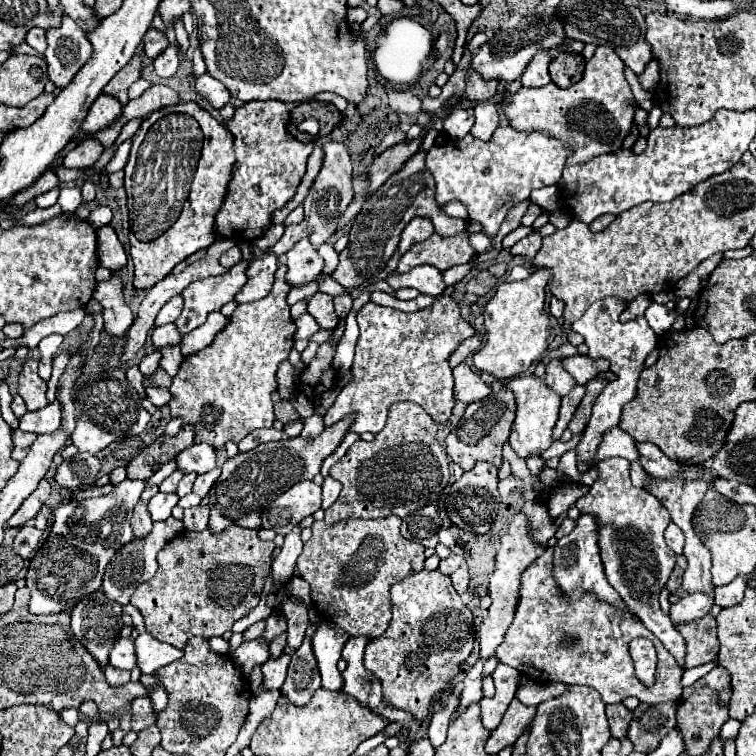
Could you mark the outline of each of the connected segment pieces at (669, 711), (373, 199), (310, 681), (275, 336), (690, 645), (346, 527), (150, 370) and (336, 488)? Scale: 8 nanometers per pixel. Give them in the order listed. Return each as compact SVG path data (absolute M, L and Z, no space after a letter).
M667 701L661 705L639 703L633 711L633 723L629 725L627 737L633 741L635 751L649 753L657 749L659 741L677 727L677 705Z
M421 149L405 163L405 167L401 167L401 171L397 171L397 175L391 175L377 189L377 195L373 193L363 203L363 209L355 217L353 229L349 233L349 245L347 249L341 251L339 267L333 271L331 277L343 287L359 287L363 281L377 277L393 257L403 227L415 217L429 217L435 225L435 233L441 237L459 235L463 231L473 233L481 231L477 223L465 223L465 219L453 219L441 211L433 195L433 177L429 175L429 171L423 173L423 185L421 185Z
M309 637L303 639L303 645L291 655L287 679L281 687L281 695L297 707L305 707L313 693L321 687L321 677L317 675L317 661L313 659Z
M285 265L275 273L273 289L267 297L237 305L227 325L213 343L193 355L187 355L169 387L171 417L183 419L183 427L193 425L195 441L221 449L227 441L239 443L259 427L273 427L271 393L277 389L277 367L287 361L293 349L295 321L285 301L289 285L285 283Z
M705 615L693 623L675 625L675 629L683 635L683 639L687 643L687 655L685 655L687 667L705 665L705 663L717 659L719 639L717 639L717 631L715 631L717 623L713 617Z
M381 517L381 519L347 519L335 525L325 525L323 521L315 521L311 531L311 539L303 545L303 553L297 561L297 573L311 585L313 609L321 617L321 621L341 627L351 637L379 637L385 633L391 621L391 603L389 603L389 587L393 581L399 581L411 573L419 573L423 569L423 545L417 541L409 541L399 533L401 519L399 517Z
M153 351L153 353L145 355L145 357L141 359L141 363L139 363L141 373L143 373L143 375L153 375L155 369L157 369L157 365L159 365L159 359L161 359L161 353L159 353L159 351Z
M325 477L323 481L323 509L327 509L329 505L333 505L333 501L339 497L339 491L341 491L341 483L335 481L333 477Z

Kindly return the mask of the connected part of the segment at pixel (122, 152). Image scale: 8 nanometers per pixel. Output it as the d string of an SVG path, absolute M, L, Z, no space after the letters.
M123 141L119 147L117 147L117 151L115 151L115 155L113 155L113 159L105 165L104 168L95 171L93 169L89 169L87 171L87 176L92 176L96 174L101 174L103 172L106 173L115 173L115 171L121 171L125 165L127 165L127 157L129 157L129 149L131 149L131 141Z

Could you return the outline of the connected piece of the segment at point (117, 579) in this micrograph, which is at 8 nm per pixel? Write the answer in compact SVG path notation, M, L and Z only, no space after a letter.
M169 517L167 521L161 521L161 523L155 523L153 525L153 531L145 537L145 539L133 539L131 543L127 543L125 547L121 547L117 551L117 555L111 559L111 563L107 565L105 569L105 575L103 575L102 589L105 591L105 595L108 599L118 602L122 606L130 603L131 595L133 595L133 589L151 579L157 571L157 553L175 537L183 531L183 523Z

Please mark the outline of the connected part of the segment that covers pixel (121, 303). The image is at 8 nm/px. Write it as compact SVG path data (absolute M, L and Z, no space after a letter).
M113 275L111 281L97 283L93 297L103 305L105 331L111 335L123 335L131 327L133 315L123 299L121 281Z

